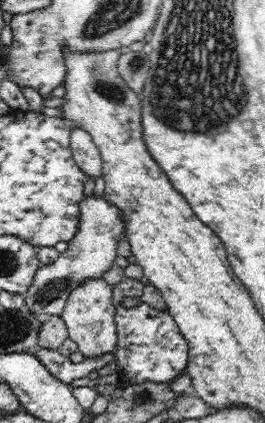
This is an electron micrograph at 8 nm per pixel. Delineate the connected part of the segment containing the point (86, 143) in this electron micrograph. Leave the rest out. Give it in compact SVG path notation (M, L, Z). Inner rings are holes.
M76 127L70 136L70 150L77 167L91 179L102 176L103 166L100 151L87 131Z

